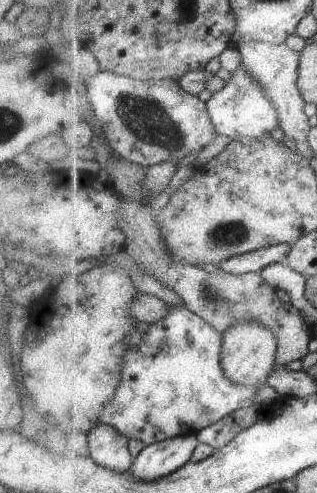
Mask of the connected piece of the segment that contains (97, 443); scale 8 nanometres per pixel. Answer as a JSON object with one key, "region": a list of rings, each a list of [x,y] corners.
{"region":[[[102,422],[83,441],[87,452],[100,465],[120,473],[132,471],[137,457],[130,451],[129,437],[120,433],[118,428]]]}

